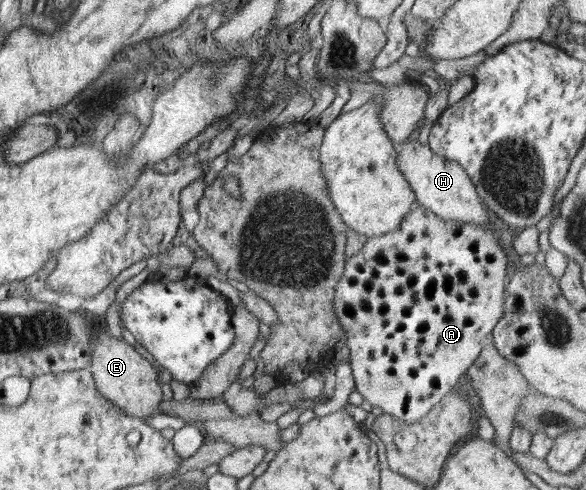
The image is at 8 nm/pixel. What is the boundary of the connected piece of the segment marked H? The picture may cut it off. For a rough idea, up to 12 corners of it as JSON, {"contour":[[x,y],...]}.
{"contour":[[396,142],[399,168],[441,218],[494,228],[473,181],[429,145]]}

